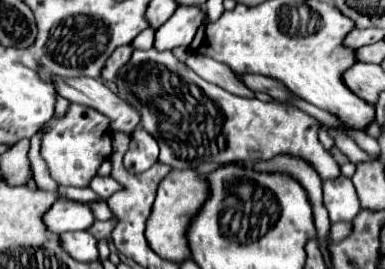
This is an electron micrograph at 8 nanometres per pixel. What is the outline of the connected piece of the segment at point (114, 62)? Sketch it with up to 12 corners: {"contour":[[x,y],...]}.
{"contour":[[132,44],[114,50],[102,78],[114,80],[118,70],[130,60]]}

